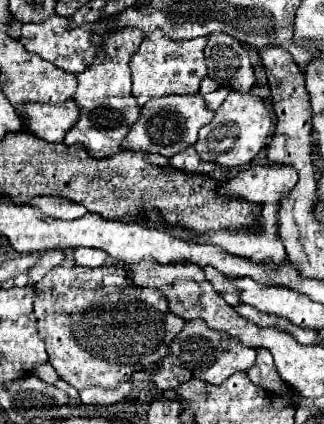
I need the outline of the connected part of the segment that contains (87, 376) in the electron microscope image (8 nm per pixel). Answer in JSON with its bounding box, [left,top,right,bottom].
[33,265,185,389]

